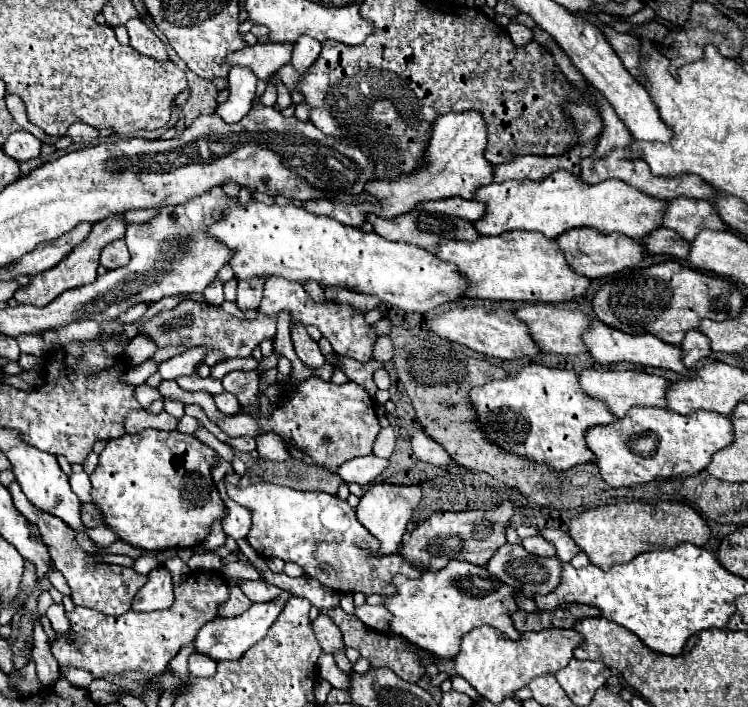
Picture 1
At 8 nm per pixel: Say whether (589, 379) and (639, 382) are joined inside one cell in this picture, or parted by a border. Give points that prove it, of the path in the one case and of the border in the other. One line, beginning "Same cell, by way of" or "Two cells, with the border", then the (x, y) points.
Same cell, by way of (614, 387)

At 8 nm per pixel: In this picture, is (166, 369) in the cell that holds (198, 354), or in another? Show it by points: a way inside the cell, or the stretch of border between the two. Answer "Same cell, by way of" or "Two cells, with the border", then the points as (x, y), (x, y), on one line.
Same cell, by way of (182, 362)

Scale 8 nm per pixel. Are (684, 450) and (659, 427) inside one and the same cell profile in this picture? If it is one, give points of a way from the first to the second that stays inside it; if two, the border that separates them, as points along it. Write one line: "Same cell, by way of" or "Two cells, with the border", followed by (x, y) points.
Same cell, by way of (680, 448)

